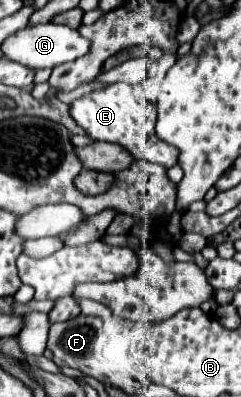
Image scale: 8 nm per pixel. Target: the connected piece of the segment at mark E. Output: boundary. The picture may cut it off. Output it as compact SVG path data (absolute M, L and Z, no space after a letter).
M113 83L101 91L83 95L81 99L71 103L71 117L95 141L117 143L123 149L127 149L135 159L145 159L149 163L157 163L163 167L177 165L179 149L163 143L155 135L157 107L149 101L137 99L137 95L129 83Z

